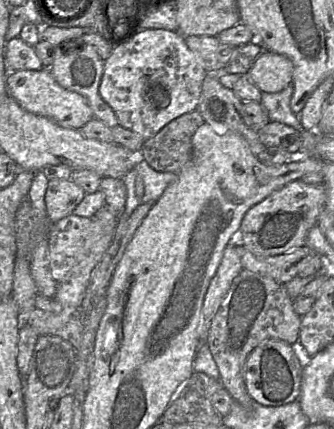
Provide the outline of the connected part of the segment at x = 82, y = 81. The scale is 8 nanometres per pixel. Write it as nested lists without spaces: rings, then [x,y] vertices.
[[[69,40],[55,46],[53,63],[47,69],[49,69],[60,86],[74,91],[87,99],[93,111],[94,118],[99,119],[109,128],[119,125],[113,109],[99,94],[99,85],[104,71],[104,60],[100,58],[91,46],[85,44],[82,40]]]

